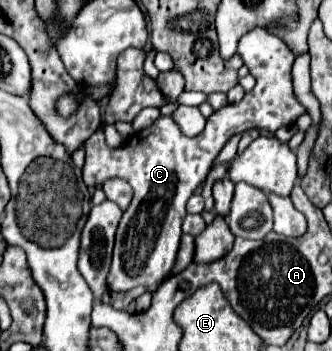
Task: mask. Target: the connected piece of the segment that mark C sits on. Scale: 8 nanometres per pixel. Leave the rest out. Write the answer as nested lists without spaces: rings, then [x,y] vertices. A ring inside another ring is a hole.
[[[254,28],[240,38],[238,54],[256,78],[256,88],[244,94],[238,104],[228,104],[216,110],[208,118],[204,132],[198,136],[184,136],[172,116],[160,116],[150,128],[134,134],[126,140],[126,146],[118,150],[106,146],[102,130],[92,134],[90,142],[86,142],[86,164],[82,168],[82,176],[89,188],[113,177],[124,178],[134,188],[132,204],[122,214],[116,230],[114,256],[108,274],[108,286],[112,290],[126,292],[136,286],[146,286],[152,294],[170,276],[180,246],[186,202],[206,180],[214,158],[234,134],[250,128],[276,132],[282,126],[294,124],[298,116],[306,112],[292,92],[292,50],[278,36],[270,34],[266,28]],[[126,272],[140,274],[128,276]]]

